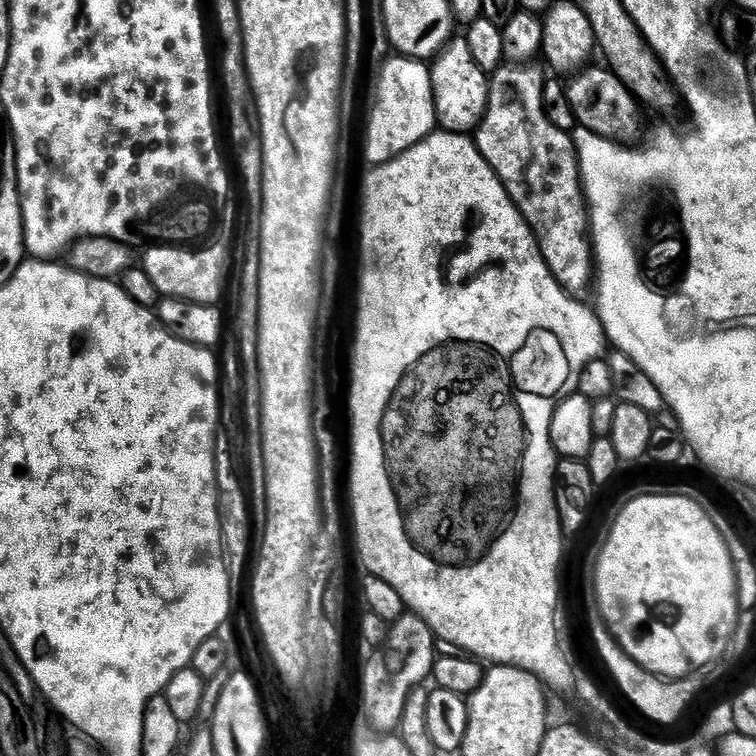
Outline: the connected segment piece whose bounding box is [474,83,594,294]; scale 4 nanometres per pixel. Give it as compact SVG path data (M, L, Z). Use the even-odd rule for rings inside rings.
M489 83L488 112L474 133L482 158L498 174L510 198L526 218L536 241L540 244L540 257L567 292L584 294L594 280L594 253L590 239L590 213L580 179L580 157L576 155L573 137L554 124L547 116L543 104L523 95L509 95L506 86Z

